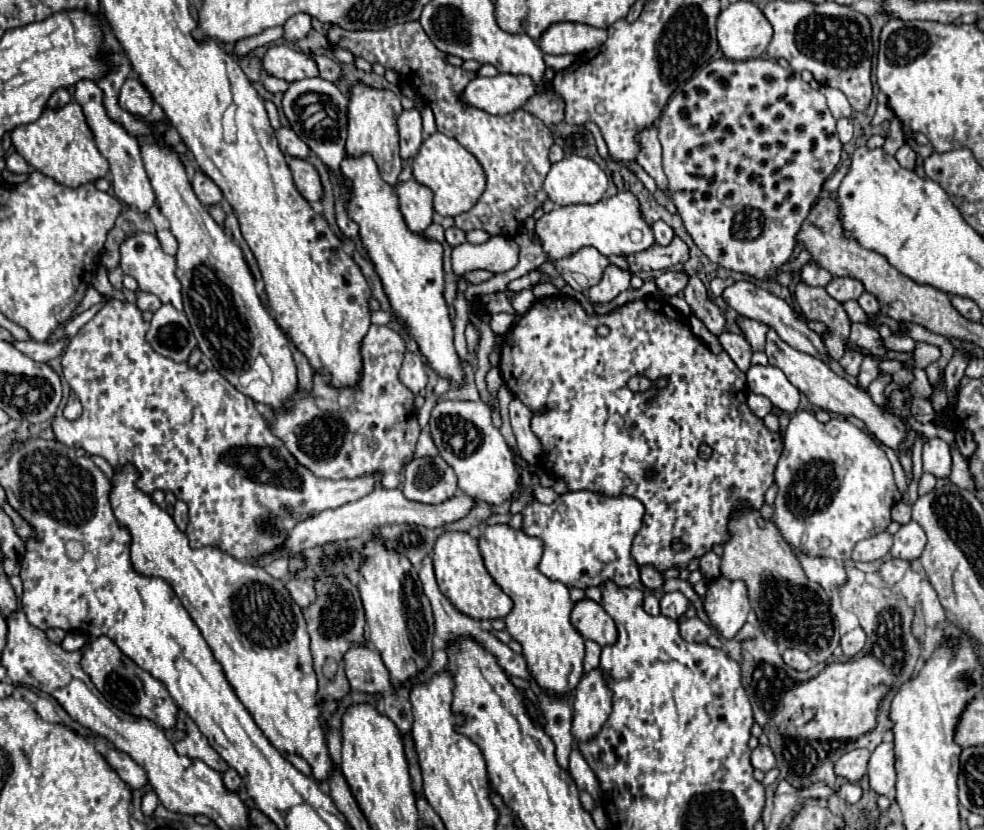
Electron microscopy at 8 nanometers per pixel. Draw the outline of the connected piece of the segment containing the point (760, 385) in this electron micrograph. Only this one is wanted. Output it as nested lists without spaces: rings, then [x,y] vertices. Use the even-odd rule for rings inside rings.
[[[751,366],[747,372],[747,388],[767,396],[783,412],[795,412],[799,406],[799,390],[775,366]]]

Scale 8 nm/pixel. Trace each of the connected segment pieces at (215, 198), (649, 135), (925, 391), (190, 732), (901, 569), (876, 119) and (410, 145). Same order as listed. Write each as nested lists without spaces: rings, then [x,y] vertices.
[[[201,170],[195,172],[193,180],[191,180],[191,186],[193,186],[193,192],[197,194],[197,198],[203,202],[203,204],[219,204],[223,200],[223,194],[219,190],[219,186],[207,178]]]
[[[651,126],[649,130],[641,132],[639,134],[639,144],[641,144],[641,152],[637,156],[637,164],[643,166],[643,170],[657,182],[657,188],[663,190],[667,196],[669,196],[669,190],[667,190],[667,178],[663,174],[663,168],[661,168],[661,144],[657,140],[657,130],[655,126]]]
[[[907,360],[905,364],[911,366],[911,372],[913,372],[913,376],[915,376],[915,380],[909,384],[911,396],[913,396],[913,398],[927,398],[927,400],[929,400],[933,388],[931,388],[931,384],[929,384],[929,380],[927,380],[925,370],[923,370],[923,368],[917,368],[913,360]]]
[[[185,718],[183,724],[179,722],[179,728],[185,730],[185,738],[179,740],[175,744],[175,750],[183,756],[191,756],[191,758],[199,758],[203,760],[207,766],[211,766],[217,772],[225,772],[229,768],[229,764],[215,752],[215,748],[209,744],[209,740],[201,734],[201,730],[197,728],[197,724],[191,718]]]
[[[887,560],[887,562],[883,562],[881,564],[881,568],[879,568],[879,576],[887,582],[887,584],[895,584],[895,582],[899,582],[903,576],[905,576],[905,572],[911,568],[911,562],[909,560]]]
[[[879,104],[877,106],[876,113],[872,119],[872,125],[874,125],[874,126],[880,125],[884,121],[890,121],[891,118],[893,118],[893,117],[894,117],[894,114],[891,111],[891,109],[888,107],[887,104],[885,104],[885,105]]]
[[[403,110],[399,116],[399,148],[401,158],[413,158],[419,152],[423,134],[421,134],[421,114],[417,110]]]

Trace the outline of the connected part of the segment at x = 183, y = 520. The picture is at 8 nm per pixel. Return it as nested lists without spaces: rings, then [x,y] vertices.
[[[177,500],[175,508],[173,508],[173,518],[175,518],[175,524],[177,524],[179,530],[185,530],[187,528],[189,516],[187,516],[187,504],[183,500]]]

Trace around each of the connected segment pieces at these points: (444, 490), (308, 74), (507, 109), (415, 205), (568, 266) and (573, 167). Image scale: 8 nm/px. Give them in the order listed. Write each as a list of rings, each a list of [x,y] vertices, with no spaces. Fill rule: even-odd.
[[[441,456],[413,458],[405,468],[403,494],[409,500],[441,504],[457,492],[457,476]]]
[[[285,44],[267,48],[265,56],[261,58],[261,68],[269,76],[275,76],[275,78],[281,78],[287,82],[319,76],[317,64],[311,58],[307,58],[303,52],[291,50]]]
[[[497,74],[493,78],[475,78],[463,92],[463,102],[489,114],[505,116],[519,110],[527,98],[535,96],[535,82],[519,74]]]
[[[415,178],[407,182],[397,182],[395,192],[401,202],[401,212],[405,216],[407,226],[413,232],[425,232],[431,224],[433,216],[433,194],[427,190],[427,186],[415,182]]]
[[[581,248],[573,256],[555,262],[565,282],[577,292],[587,292],[591,286],[595,286],[603,278],[603,270],[609,264],[609,258],[599,254],[595,248]]]
[[[573,154],[551,164],[543,190],[559,206],[595,204],[603,198],[607,182],[607,174],[591,158]]]

